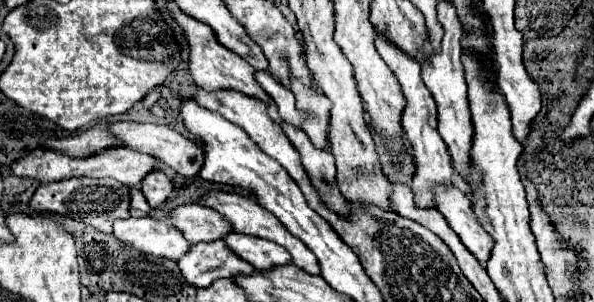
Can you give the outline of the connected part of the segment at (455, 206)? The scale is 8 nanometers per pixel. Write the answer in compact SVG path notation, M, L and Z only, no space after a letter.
M435 186L433 194L437 196L435 200L439 206L439 212L445 216L449 226L469 248L469 252L479 260L479 264L485 266L493 250L493 238L483 230L479 218L473 216L469 198L463 196L455 186L451 188Z

